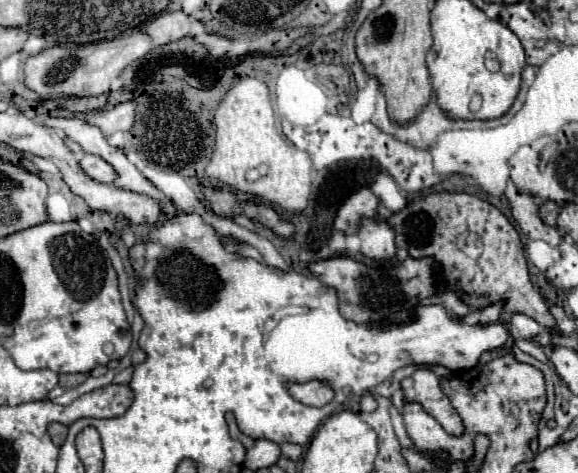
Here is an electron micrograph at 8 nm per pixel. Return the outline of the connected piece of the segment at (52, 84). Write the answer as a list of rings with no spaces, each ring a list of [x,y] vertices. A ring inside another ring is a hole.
[[[135,32],[131,36],[119,36],[113,40],[103,40],[95,44],[69,44],[69,46],[55,46],[39,52],[37,56],[29,56],[25,62],[25,86],[37,92],[39,96],[79,96],[79,98],[89,98],[89,96],[99,96],[107,94],[111,80],[115,80],[125,66],[131,62],[143,58],[149,50],[153,48],[149,36],[145,32]]]

